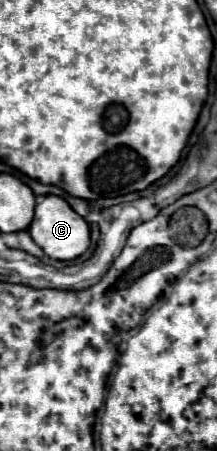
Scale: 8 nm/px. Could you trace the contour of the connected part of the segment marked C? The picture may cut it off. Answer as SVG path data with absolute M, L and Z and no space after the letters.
M57 195L39 197L39 203L35 207L35 217L29 225L29 235L33 237L33 241L39 247L43 247L47 257L59 259L59 261L77 259L89 247L89 225L87 225L87 221L81 215L77 215L65 199L61 199Z

